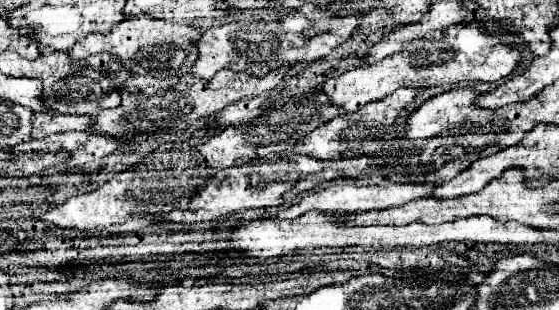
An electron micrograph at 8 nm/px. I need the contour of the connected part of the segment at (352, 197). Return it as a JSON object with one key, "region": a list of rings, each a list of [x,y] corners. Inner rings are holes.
{"region":[[[380,182],[374,186],[360,186],[360,184],[328,184],[324,188],[318,188],[314,192],[308,192],[300,202],[291,205],[287,209],[282,209],[276,215],[265,212],[261,218],[273,219],[294,219],[308,212],[308,210],[318,210],[322,214],[352,214],[352,212],[366,212],[366,210],[382,210],[398,204],[406,204],[410,200],[424,198],[426,192],[430,192],[430,186],[418,186],[418,184],[392,184],[392,182]],[[298,206],[298,208],[296,208]]]}

